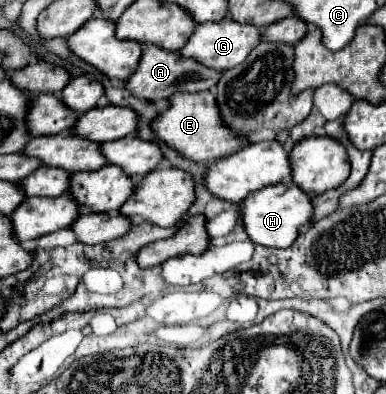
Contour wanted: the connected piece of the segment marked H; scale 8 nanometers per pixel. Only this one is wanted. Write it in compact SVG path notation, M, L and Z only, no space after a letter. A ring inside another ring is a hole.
M296 183L284 185L268 185L244 199L244 209L242 209L242 221L248 231L248 237L264 247L290 247L294 239L298 237L298 231L302 227L312 225L314 217L314 195L302 191Z

